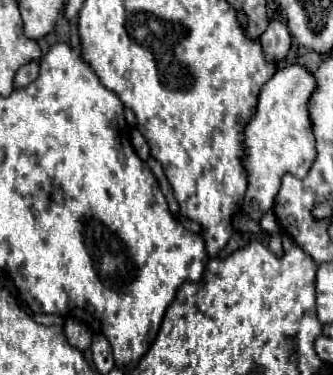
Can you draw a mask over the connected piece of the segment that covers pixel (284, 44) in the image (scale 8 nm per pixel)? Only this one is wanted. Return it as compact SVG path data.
M272 20L270 26L266 28L266 32L260 36L260 44L262 44L266 56L274 62L286 58L286 54L290 50L290 42L292 42L292 36L290 36L286 24L282 24L278 20Z

